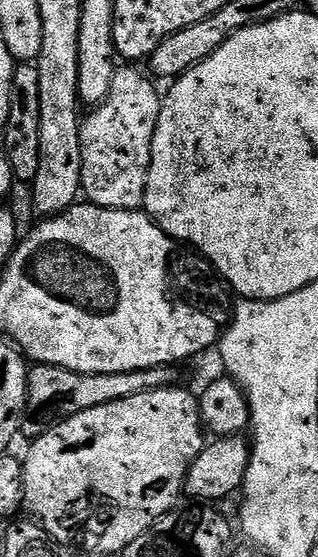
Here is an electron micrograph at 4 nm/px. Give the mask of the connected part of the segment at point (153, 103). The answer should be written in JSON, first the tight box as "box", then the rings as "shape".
{"box":[81,64,163,210],"shape":[[[125,64],[125,67],[114,69],[109,95],[104,102],[92,112],[84,115],[81,124],[81,151],[83,168],[81,169],[81,188],[92,205],[111,208],[112,210],[141,210],[145,205],[147,172],[151,164],[151,144],[155,128],[159,124],[159,112],[163,101],[162,91],[153,87],[154,79],[148,73],[140,74],[136,65]]]}

